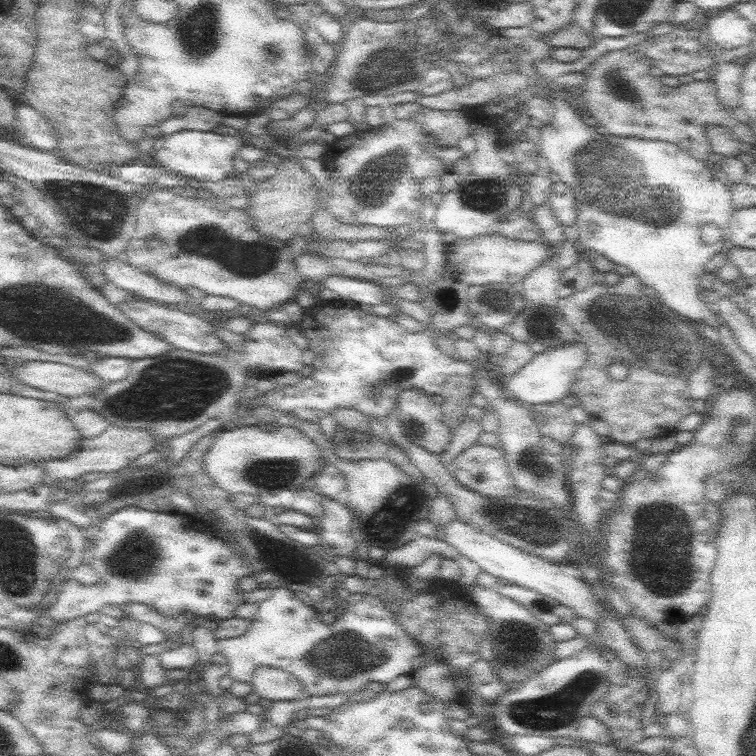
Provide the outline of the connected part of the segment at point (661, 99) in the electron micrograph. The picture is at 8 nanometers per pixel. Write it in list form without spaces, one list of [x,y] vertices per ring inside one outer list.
[[[638,45],[608,52],[583,72],[586,82],[581,88],[579,104],[585,113],[608,128],[606,134],[673,142],[698,160],[706,160],[713,152],[707,137],[707,128],[711,124],[730,127],[750,146],[755,142],[755,134],[749,125],[738,121],[734,111],[717,99],[714,77],[682,83],[678,87],[667,86],[660,81],[650,59]]]

